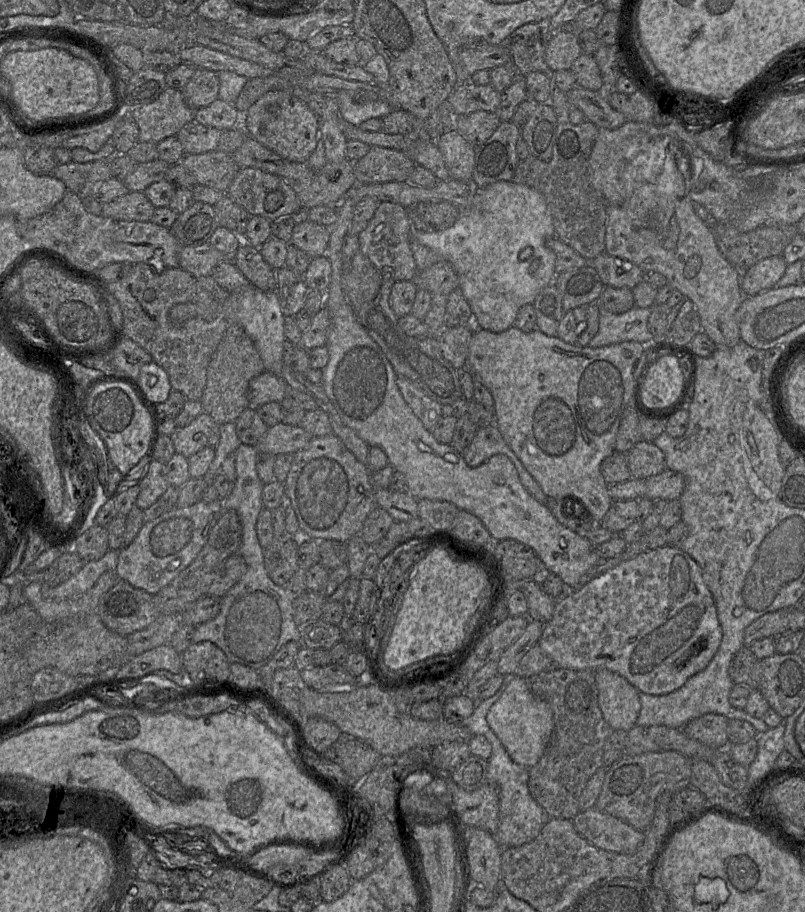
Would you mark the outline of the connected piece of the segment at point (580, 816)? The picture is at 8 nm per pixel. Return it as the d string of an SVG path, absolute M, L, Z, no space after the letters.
M596 807L579 812L572 823L577 832L592 845L613 853L633 854L645 838L645 832Z

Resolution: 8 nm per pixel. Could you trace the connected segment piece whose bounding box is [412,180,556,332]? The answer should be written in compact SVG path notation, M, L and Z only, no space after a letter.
M498 181L485 188L479 188L473 197L471 205L468 209L462 211L460 218L449 228L439 231L424 231L413 230L412 225L412 240L426 246L436 253L440 259L449 262L459 276L459 287L462 290L464 297L470 305L473 313L473 323L476 327L490 330L493 332L500 332L508 329L514 325L519 308L525 304L533 304L539 292L556 276L555 270L555 254L546 245L547 239L555 236L555 229L553 225L552 215L547 207L545 198L537 190L514 181Z

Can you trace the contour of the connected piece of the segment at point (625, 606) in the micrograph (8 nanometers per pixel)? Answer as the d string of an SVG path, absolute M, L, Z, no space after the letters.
M665 545L624 560L617 566L592 577L582 586L571 590L568 595L556 599L552 618L545 624L537 644L560 668L591 671L608 669L624 677L639 692L661 696L676 691L690 677L705 669L716 653L721 642L721 637L722 631L717 617L715 602L704 582L699 565L680 547Z

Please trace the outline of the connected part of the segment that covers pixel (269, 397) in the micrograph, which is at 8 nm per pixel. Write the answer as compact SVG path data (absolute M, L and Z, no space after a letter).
M264 371L253 378L248 386L249 407L258 409L268 402L281 402L287 396L288 386L275 374Z

